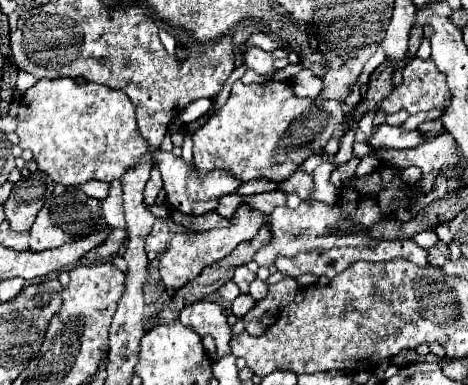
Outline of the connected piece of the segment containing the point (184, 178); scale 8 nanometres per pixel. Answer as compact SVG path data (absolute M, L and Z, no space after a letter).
M156 150L156 152L154 152L154 164L160 166L168 202L174 202L174 206L176 206L180 212L190 214L190 216L200 216L200 214L206 214L206 212L210 212L210 210L216 210L218 200L220 200L224 194L234 194L236 188L242 184L242 182L234 180L230 174L226 174L224 170L212 170L212 172L208 172L204 178L200 178L200 176L196 174L196 168L194 168L194 166L188 166L182 158L174 156L172 152L160 152L160 150Z

